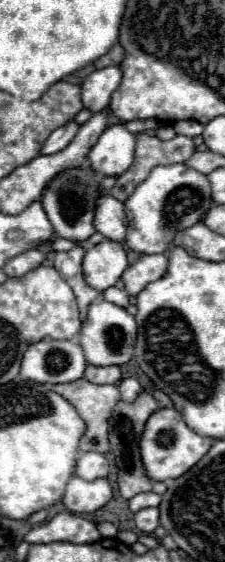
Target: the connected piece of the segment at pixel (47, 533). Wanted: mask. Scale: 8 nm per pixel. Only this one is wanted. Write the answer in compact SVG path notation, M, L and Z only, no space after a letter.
M70 511L56 513L48 523L32 527L32 539L24 539L30 545L36 543L52 543L52 541L70 541L70 543L94 543L100 541L96 525L80 515Z

